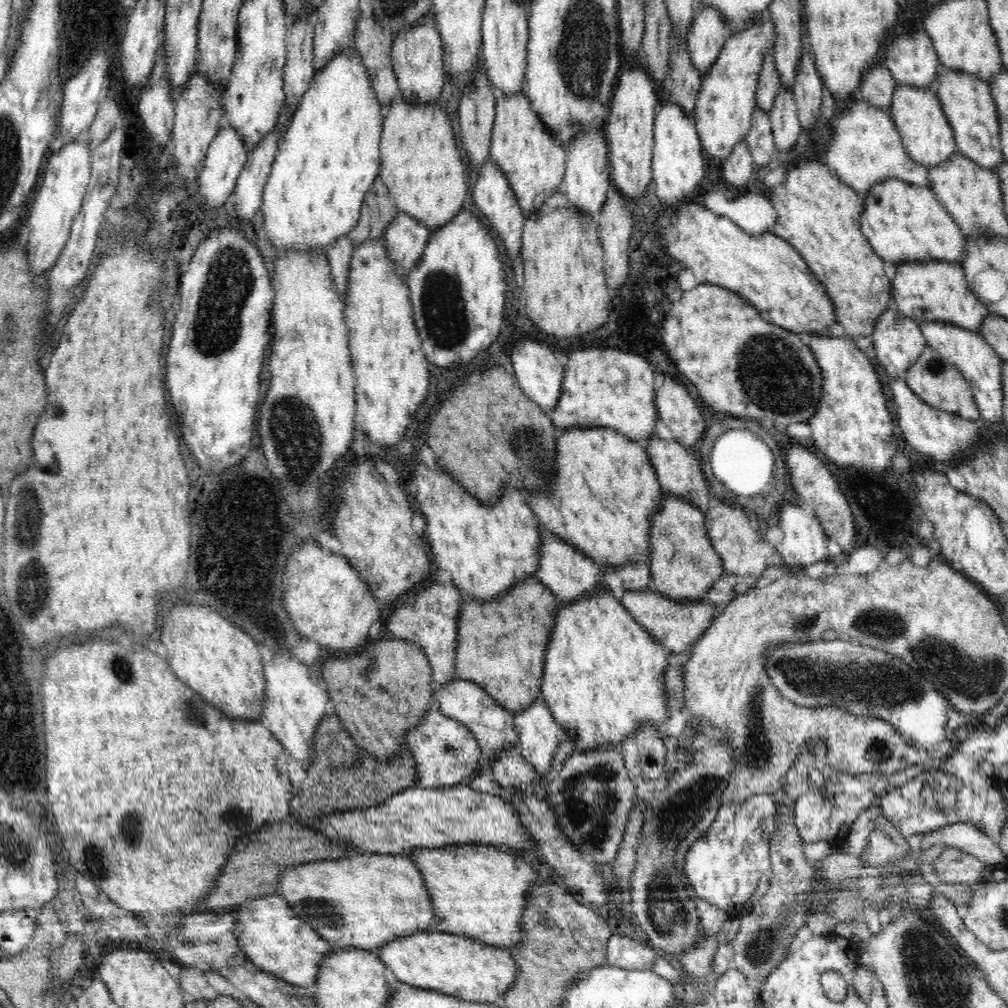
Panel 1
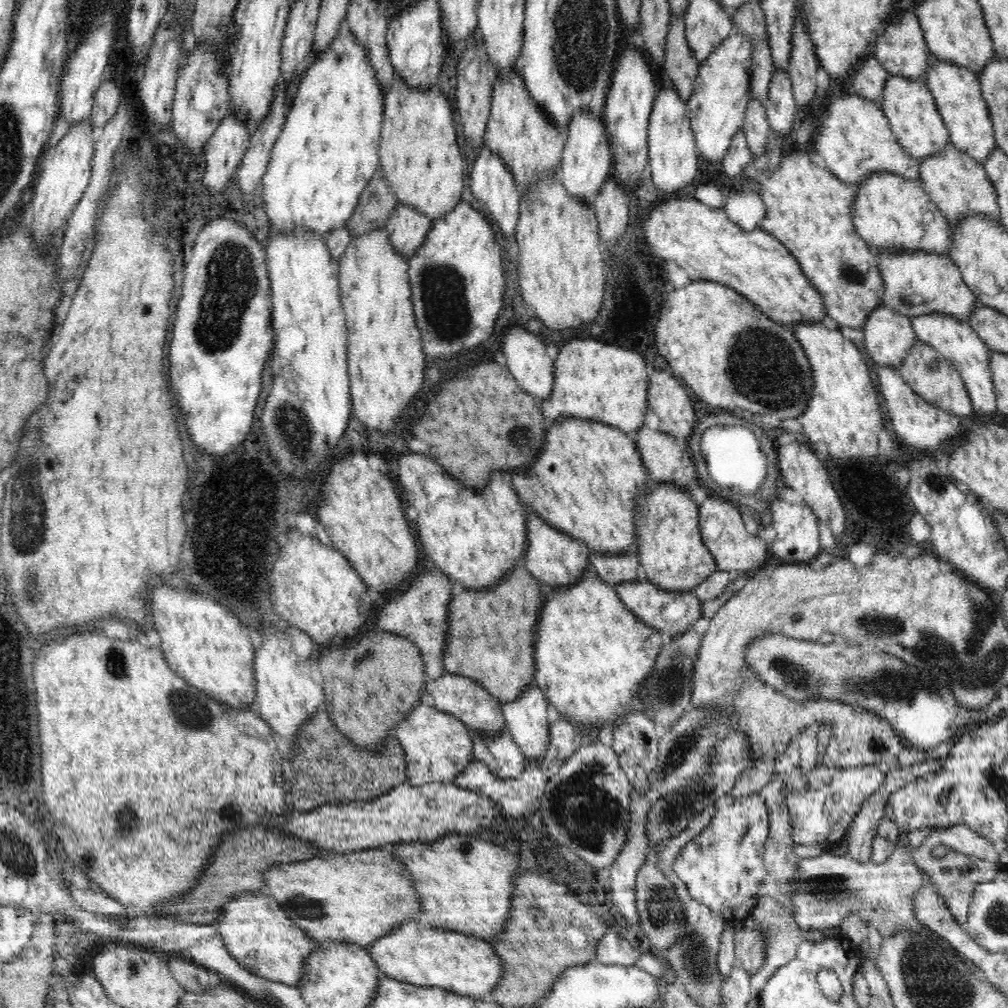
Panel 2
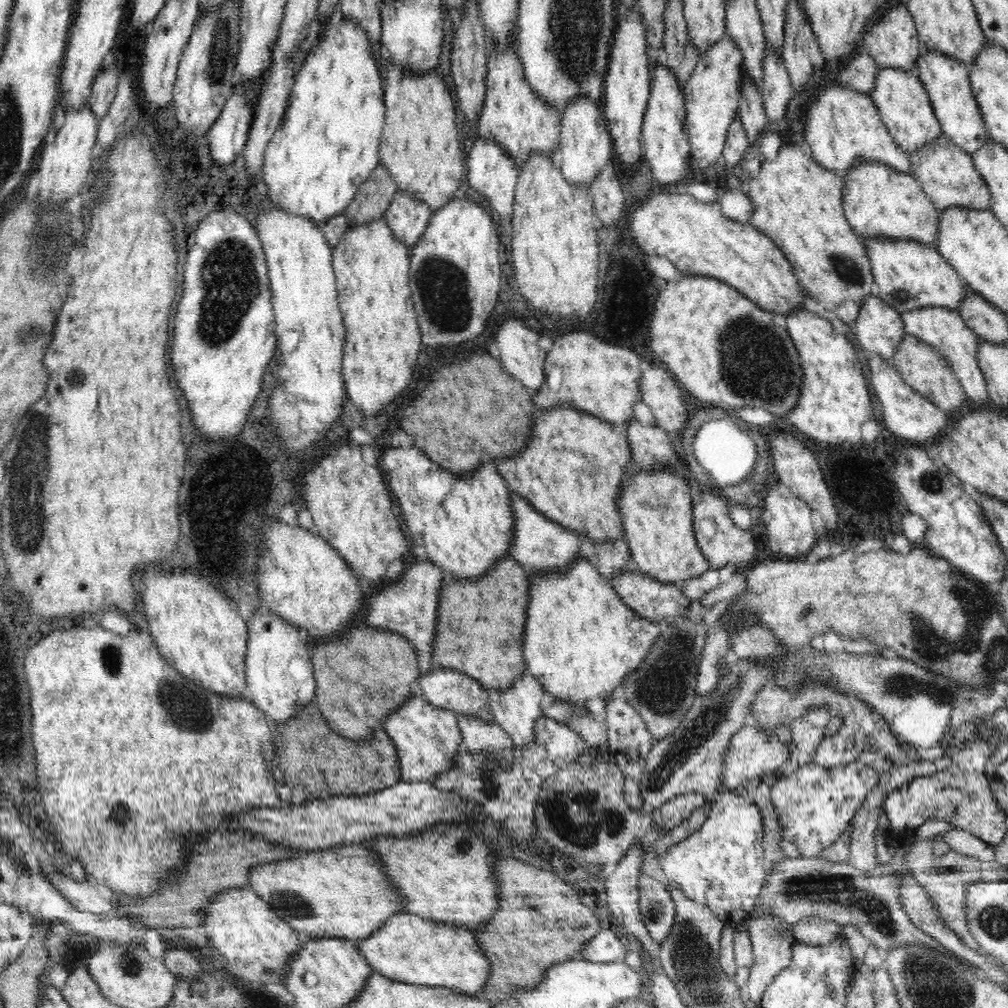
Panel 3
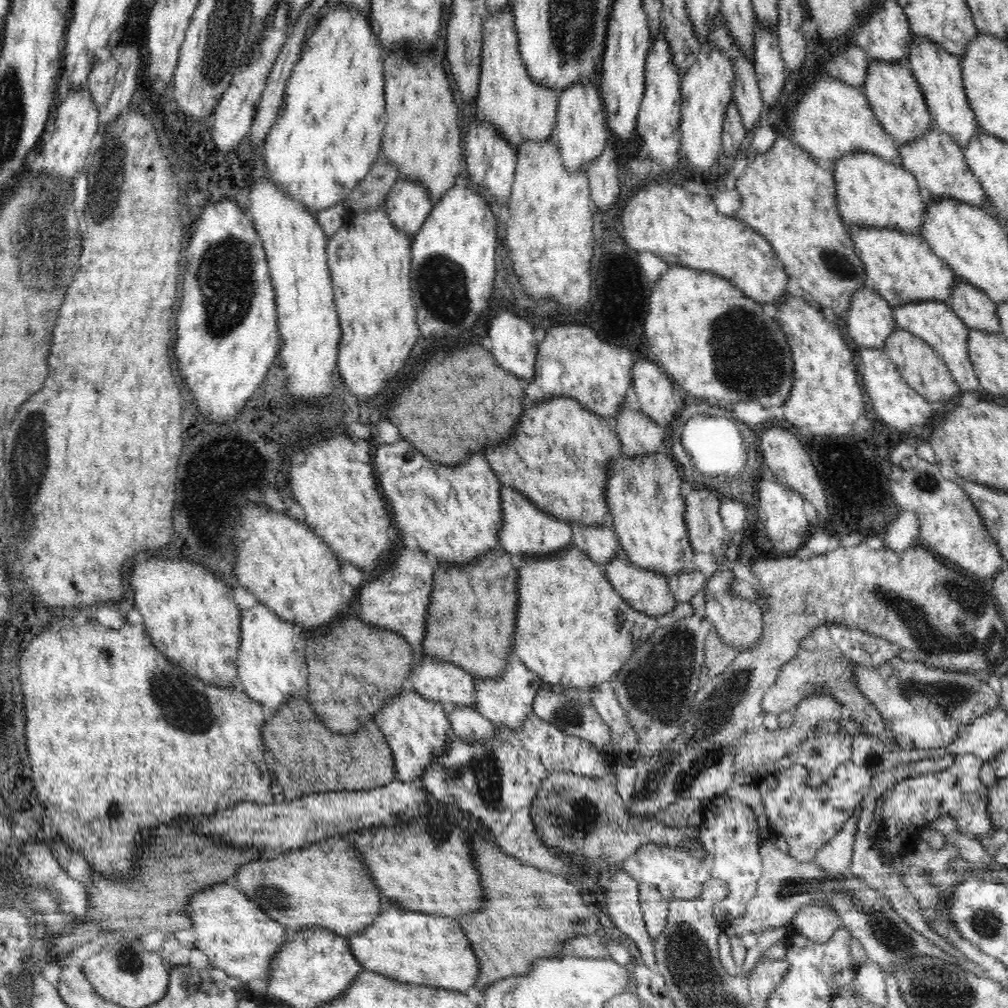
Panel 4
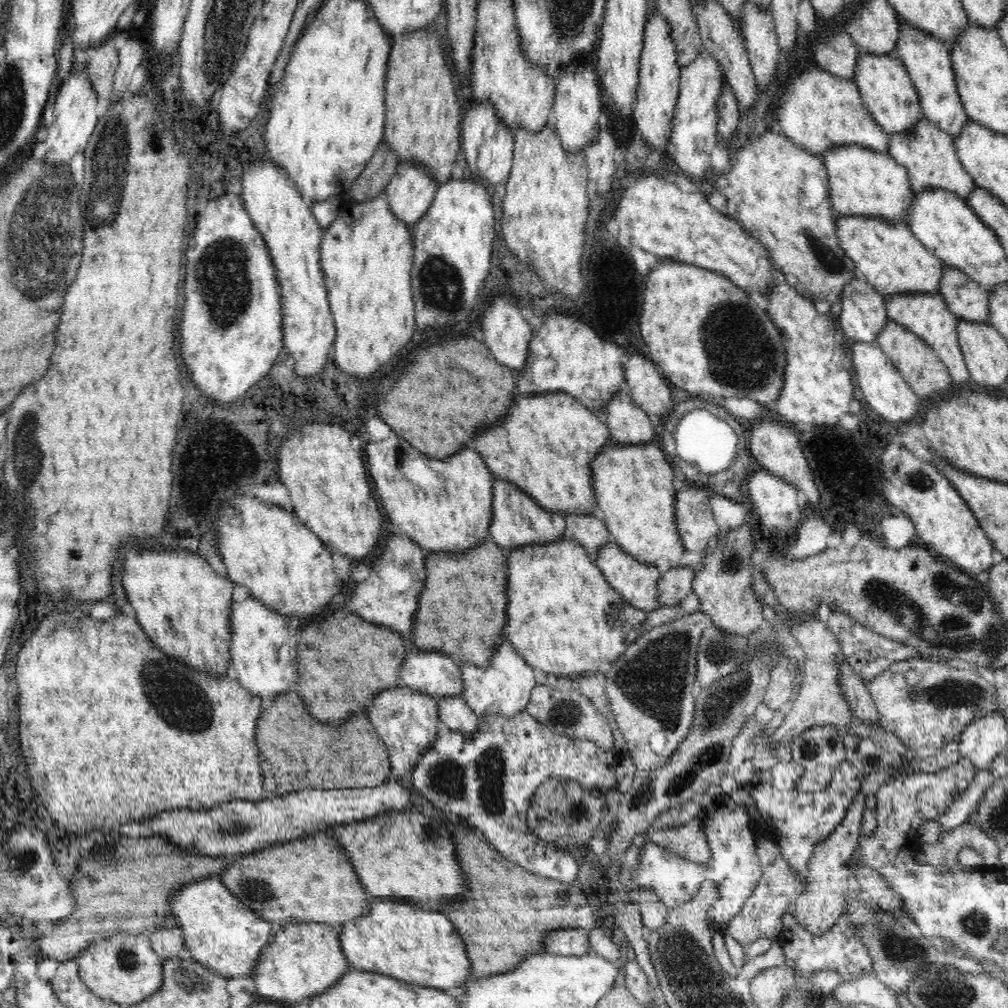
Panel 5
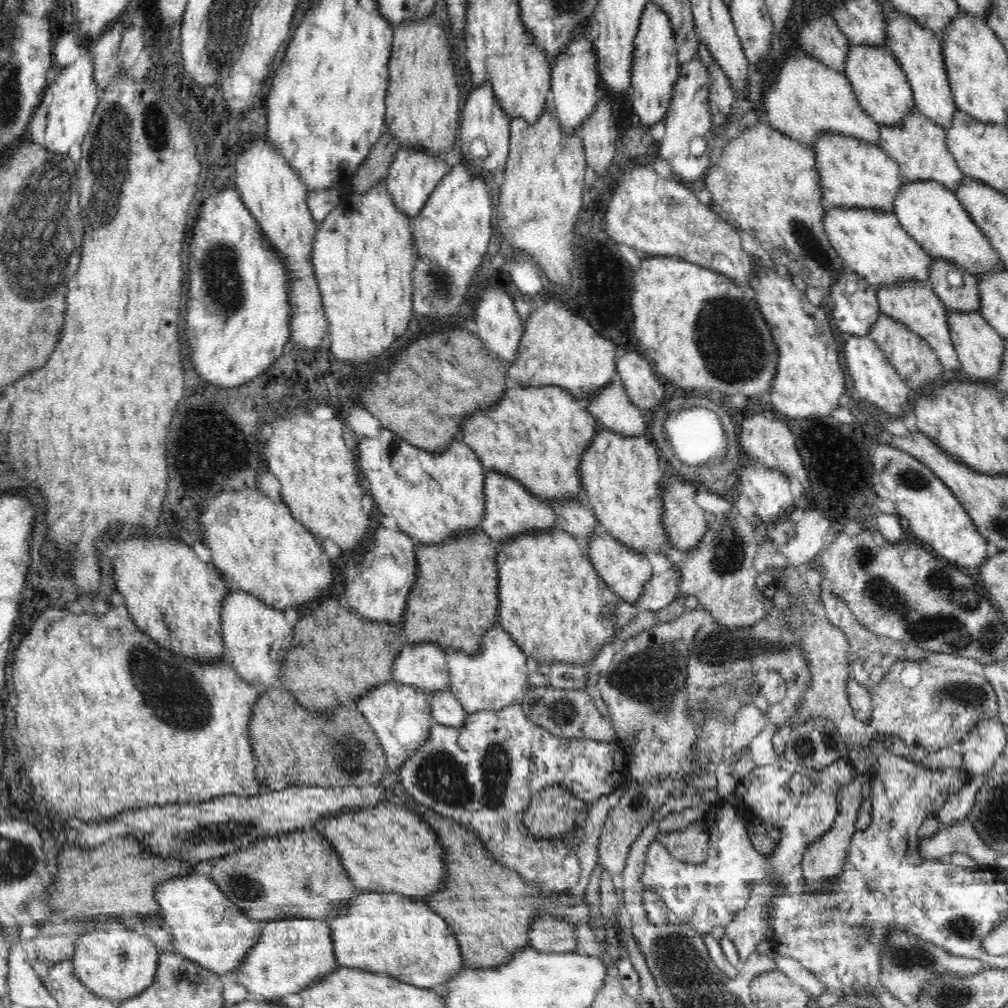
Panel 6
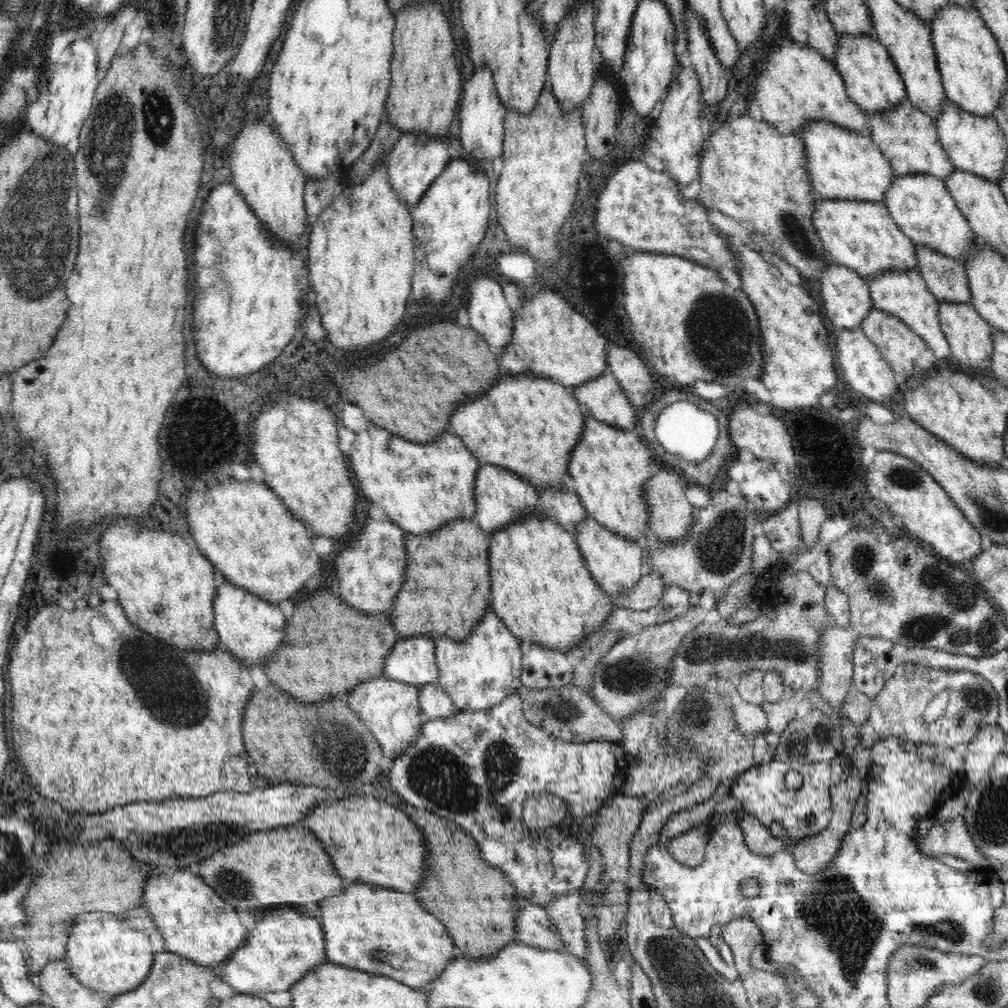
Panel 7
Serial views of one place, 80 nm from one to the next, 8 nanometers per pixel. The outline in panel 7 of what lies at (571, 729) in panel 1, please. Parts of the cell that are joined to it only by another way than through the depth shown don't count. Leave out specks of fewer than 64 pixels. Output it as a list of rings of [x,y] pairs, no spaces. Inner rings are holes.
[[[532,513],[516,522],[494,530],[488,549],[489,585],[491,607],[524,645],[538,643],[564,654],[576,645],[580,637],[594,638],[607,616],[618,607],[613,604],[613,595],[607,594],[595,581],[578,548],[573,533],[560,527],[554,519]]]

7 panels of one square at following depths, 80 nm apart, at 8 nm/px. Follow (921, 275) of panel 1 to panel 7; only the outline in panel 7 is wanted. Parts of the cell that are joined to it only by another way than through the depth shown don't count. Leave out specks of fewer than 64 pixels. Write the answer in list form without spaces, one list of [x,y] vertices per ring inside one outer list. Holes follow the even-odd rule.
[[[815,199],[813,204],[812,227],[824,245],[824,249],[832,255],[832,259],[840,265],[857,272],[863,279],[868,280],[886,270],[918,270],[916,259],[916,244],[904,235],[901,228],[894,223],[883,202],[844,200],[844,199]]]

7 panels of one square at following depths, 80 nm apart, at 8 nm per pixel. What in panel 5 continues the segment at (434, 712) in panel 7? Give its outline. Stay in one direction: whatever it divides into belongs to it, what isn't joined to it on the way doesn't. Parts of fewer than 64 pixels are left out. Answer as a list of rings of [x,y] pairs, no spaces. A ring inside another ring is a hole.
[[[445,696],[439,699],[433,698],[433,700],[438,706],[440,722],[446,724],[446,727],[466,736],[478,730],[480,716],[477,716],[472,708],[466,705],[462,696]]]

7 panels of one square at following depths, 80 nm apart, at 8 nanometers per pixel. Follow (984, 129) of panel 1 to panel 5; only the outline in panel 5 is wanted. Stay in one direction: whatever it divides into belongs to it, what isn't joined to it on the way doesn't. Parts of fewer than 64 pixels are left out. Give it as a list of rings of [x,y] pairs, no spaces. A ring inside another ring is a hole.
[[[902,18],[899,20],[899,25],[900,37],[897,38],[894,54],[901,58],[909,77],[915,84],[923,116],[940,130],[956,138],[964,123],[970,118],[957,92],[950,48],[936,37],[913,28]]]

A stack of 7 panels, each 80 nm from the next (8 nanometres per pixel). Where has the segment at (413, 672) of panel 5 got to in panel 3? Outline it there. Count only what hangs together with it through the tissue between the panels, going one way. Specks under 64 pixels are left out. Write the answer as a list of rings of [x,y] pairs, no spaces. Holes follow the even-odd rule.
[[[440,666],[421,673],[417,681],[429,705],[496,724],[488,707],[487,690],[476,679]]]

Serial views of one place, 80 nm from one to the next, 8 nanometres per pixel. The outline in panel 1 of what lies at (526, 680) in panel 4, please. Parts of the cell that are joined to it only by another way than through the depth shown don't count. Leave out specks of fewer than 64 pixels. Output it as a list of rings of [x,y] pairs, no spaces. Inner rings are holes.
[[[538,697],[524,712],[516,712],[514,727],[520,737],[521,755],[533,765],[538,774],[552,768],[552,758],[560,746],[559,725],[542,698]]]

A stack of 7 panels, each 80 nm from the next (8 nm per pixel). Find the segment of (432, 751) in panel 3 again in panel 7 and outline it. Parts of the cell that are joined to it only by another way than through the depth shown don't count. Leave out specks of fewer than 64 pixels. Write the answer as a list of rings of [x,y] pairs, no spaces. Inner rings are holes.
[[[380,675],[372,679],[366,679],[357,684],[347,694],[348,706],[360,715],[366,727],[372,732],[376,741],[383,750],[382,756],[391,760],[403,750],[410,748],[412,742],[420,736],[420,730],[424,721],[420,719],[420,701],[418,701],[419,687],[413,684],[398,682]]]

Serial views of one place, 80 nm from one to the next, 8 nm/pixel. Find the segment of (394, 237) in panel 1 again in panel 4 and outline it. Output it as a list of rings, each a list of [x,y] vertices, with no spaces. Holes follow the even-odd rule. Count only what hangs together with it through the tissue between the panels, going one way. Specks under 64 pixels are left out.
[[[400,176],[392,185],[384,205],[397,230],[411,239],[416,236],[416,232],[420,232],[433,207],[424,185]]]

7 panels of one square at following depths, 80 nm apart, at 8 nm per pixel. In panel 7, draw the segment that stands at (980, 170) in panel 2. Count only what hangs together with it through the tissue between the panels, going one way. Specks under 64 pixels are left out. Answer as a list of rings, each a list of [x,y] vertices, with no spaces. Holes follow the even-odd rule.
[[[908,99],[901,100],[895,107],[886,109],[881,113],[867,114],[867,119],[869,128],[871,128],[871,139],[880,147],[882,154],[888,159],[889,165],[892,166],[892,170],[896,176],[926,173],[944,180],[953,171],[955,166],[940,144],[935,119],[922,112]]]

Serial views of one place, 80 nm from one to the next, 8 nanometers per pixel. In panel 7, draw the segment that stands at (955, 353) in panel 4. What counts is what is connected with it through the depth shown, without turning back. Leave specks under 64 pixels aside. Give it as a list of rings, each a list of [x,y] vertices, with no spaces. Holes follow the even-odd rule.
[[[886,270],[866,281],[870,289],[870,297],[874,301],[873,306],[905,322],[914,333],[928,343],[928,348],[933,350],[940,364],[944,363],[946,358],[953,356],[937,318],[940,302],[928,291],[928,286],[918,270]]]

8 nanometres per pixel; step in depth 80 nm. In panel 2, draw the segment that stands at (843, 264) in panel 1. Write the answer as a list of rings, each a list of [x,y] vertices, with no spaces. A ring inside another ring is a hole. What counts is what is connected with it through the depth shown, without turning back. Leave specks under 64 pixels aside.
[[[804,151],[790,152],[779,158],[776,166],[771,167],[768,178],[759,177],[758,194],[766,205],[766,216],[760,222],[760,228],[780,241],[800,263],[800,269],[820,293],[825,311],[840,325],[864,330],[869,314],[882,306],[884,282],[878,271],[878,262],[873,249],[858,235],[851,216],[851,204],[856,201],[857,191],[851,185],[842,182],[826,167],[820,168]]]

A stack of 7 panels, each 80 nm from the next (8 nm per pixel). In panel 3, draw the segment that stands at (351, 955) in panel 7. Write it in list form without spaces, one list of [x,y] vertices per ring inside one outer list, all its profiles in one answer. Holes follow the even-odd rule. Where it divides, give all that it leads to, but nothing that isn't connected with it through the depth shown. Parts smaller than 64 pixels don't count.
[[[411,913],[387,918],[368,938],[355,941],[374,971],[388,979],[418,986],[440,986],[470,996],[488,984],[489,962],[472,930]]]

